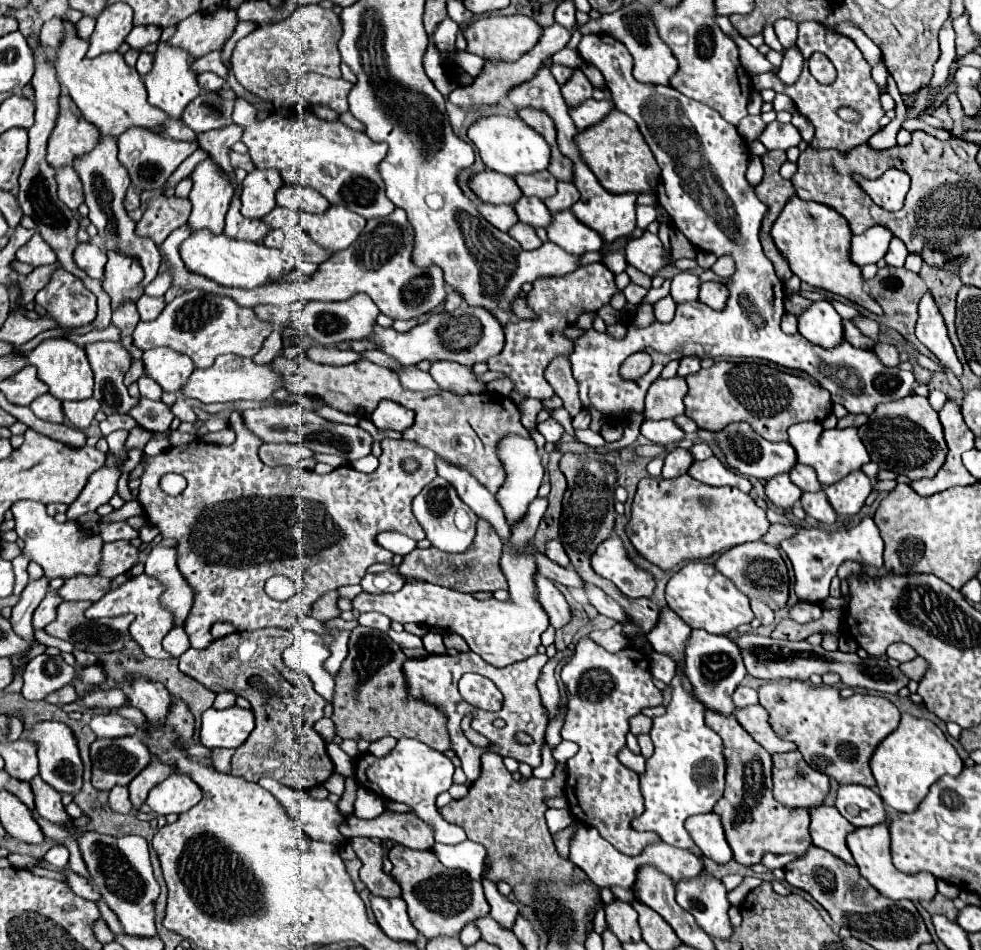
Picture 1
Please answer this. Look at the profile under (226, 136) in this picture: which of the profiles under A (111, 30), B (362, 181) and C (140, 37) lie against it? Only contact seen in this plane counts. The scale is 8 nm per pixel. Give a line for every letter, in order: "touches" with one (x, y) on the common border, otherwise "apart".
A: apart
B: touches (241, 128)
C: apart

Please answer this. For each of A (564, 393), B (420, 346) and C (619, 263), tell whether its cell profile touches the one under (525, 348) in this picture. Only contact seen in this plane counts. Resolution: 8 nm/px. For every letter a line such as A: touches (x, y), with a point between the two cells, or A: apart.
A: touches (546, 368)
B: touches (497, 353)
C: touches (608, 268)

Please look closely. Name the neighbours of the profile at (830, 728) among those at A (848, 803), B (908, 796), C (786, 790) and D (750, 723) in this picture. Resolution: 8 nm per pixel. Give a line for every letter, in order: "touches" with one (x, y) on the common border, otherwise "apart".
A: touches (859, 784)
B: touches (876, 748)
C: touches (810, 765)
D: touches (774, 729)

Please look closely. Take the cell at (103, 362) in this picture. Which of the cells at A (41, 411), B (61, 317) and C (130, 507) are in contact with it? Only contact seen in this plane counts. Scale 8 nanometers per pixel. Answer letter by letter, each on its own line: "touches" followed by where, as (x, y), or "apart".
A: apart
B: apart
C: apart

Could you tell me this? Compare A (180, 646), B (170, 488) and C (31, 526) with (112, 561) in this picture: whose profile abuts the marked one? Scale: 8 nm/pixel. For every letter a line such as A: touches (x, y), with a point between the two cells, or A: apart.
A: apart
B: apart
C: touches (99, 559)

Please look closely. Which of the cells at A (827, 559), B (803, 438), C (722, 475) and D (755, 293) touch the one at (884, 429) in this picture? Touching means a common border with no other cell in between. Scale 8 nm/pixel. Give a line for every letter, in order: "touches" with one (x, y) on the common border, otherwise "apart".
A: apart
B: touches (864, 445)
C: apart
D: touches (887, 401)

